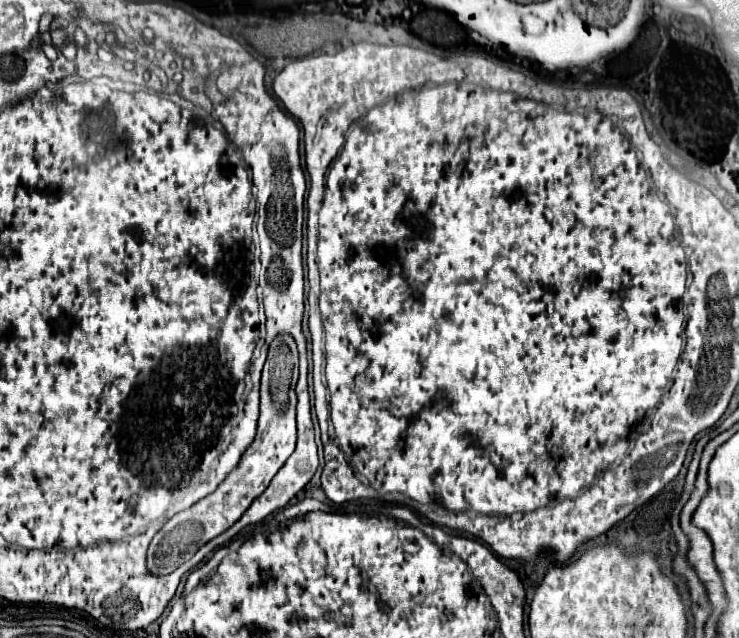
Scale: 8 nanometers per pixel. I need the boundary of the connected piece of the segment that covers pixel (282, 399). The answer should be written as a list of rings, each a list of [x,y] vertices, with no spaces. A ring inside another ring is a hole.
[[[280,334],[268,352],[268,360],[262,370],[262,388],[260,388],[260,418],[258,432],[254,442],[242,454],[238,466],[226,480],[210,494],[206,500],[196,502],[188,510],[182,510],[154,536],[148,548],[148,568],[152,574],[170,574],[180,564],[190,560],[194,552],[228,530],[248,508],[250,504],[268,488],[274,474],[284,466],[288,456],[294,452],[294,426],[296,426],[296,386],[298,380],[298,350],[296,342],[288,334]]]

